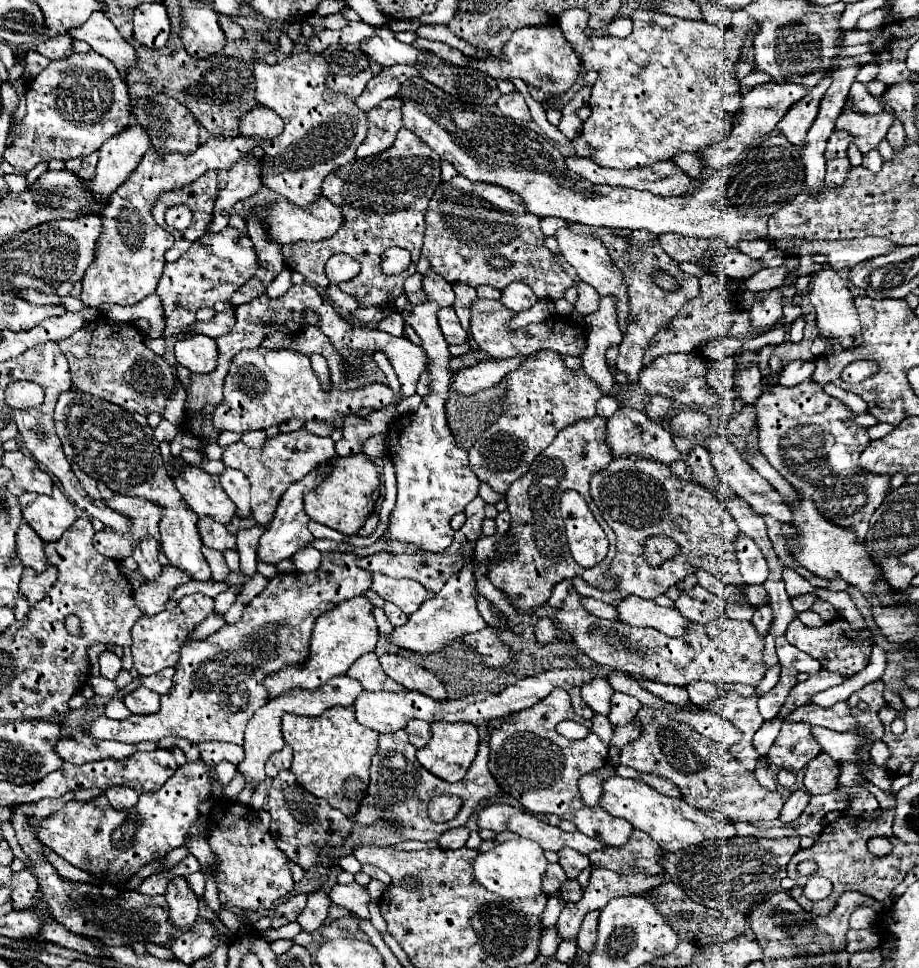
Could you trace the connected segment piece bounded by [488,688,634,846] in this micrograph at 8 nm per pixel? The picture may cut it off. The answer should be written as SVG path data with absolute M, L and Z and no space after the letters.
M554 688L538 704L502 718L500 726L490 732L488 740L490 772L498 786L516 798L528 812L544 816L556 814L574 822L582 834L600 840L606 846L624 846L634 830L632 824L608 814L602 806L586 806L578 788L582 774L608 762L608 744L604 744L594 732L582 740L566 740L556 732L556 724L562 720L578 720L564 688Z

